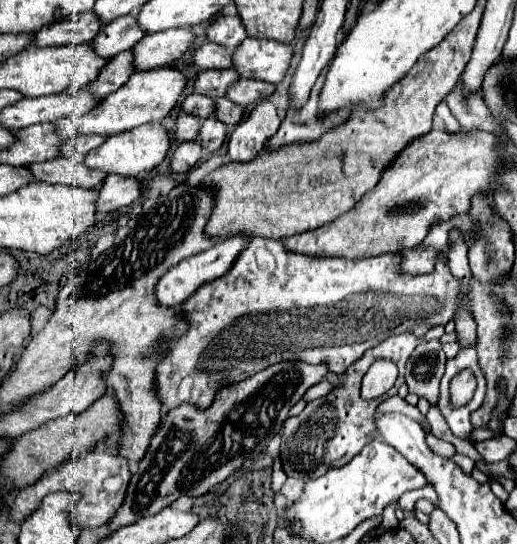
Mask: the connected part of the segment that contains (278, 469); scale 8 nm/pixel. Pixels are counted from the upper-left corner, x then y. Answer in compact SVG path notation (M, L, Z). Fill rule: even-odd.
M275 456L275 460L273 460L273 484L271 484L273 492L279 492L285 480L287 480L287 476L283 472L282 460L279 460L279 456Z

